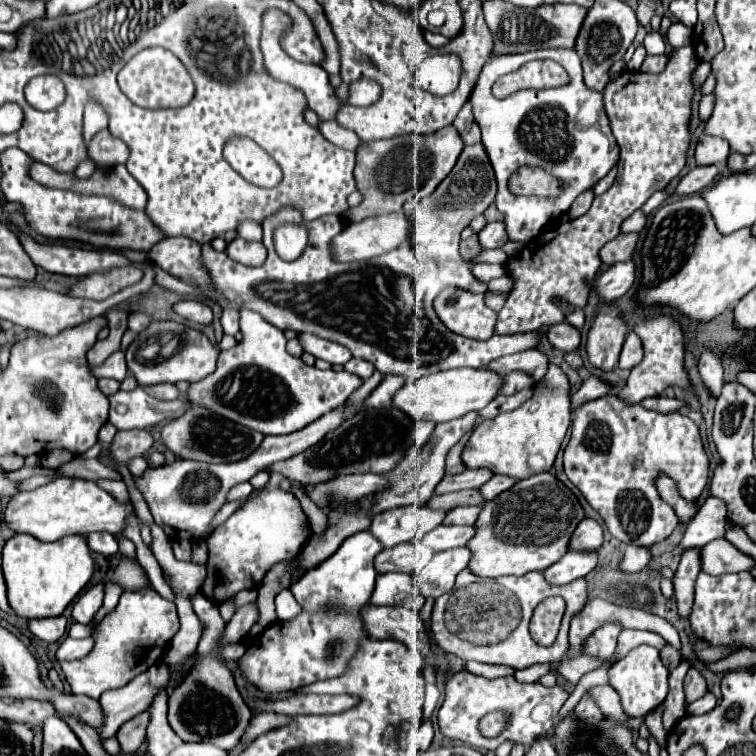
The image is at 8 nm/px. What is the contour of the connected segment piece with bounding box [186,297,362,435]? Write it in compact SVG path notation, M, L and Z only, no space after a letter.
M220 297L214 299L220 307L234 307L240 311L242 341L228 351L220 351L214 373L198 383L190 383L186 397L192 405L204 405L216 415L262 435L288 435L344 405L346 399L362 385L362 379L352 373L308 367L302 359L292 357L284 349L284 333L264 321L258 313L226 303Z

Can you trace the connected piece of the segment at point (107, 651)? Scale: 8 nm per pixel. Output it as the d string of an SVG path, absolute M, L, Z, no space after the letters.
M152 587L124 591L116 609L96 625L94 649L80 661L60 663L62 673L72 693L98 699L102 691L124 687L136 675L154 665L160 659L156 651L164 651L178 629L180 623L176 615L176 605L172 601L162 599Z

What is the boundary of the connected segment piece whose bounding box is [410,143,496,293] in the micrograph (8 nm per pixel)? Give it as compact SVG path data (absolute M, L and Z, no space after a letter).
M478 143L466 147L458 163L450 171L450 175L436 187L436 191L430 197L418 201L410 211L412 247L424 255L430 255L436 261L444 285L458 287L470 293L486 293L486 285L474 281L474 275L470 273L470 265L460 257L458 243L462 229L468 227L468 223L474 217L482 215L488 209L488 205L494 201L494 195L496 195L496 177L482 143Z

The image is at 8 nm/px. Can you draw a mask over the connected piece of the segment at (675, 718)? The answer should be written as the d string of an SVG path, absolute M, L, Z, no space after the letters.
M682 661L669 674L669 692L666 701L664 701L664 713L662 713L662 721L664 721L666 731L670 731L674 727L674 723L678 723L684 717L684 707L686 705L684 705L683 679L689 668L689 663Z

